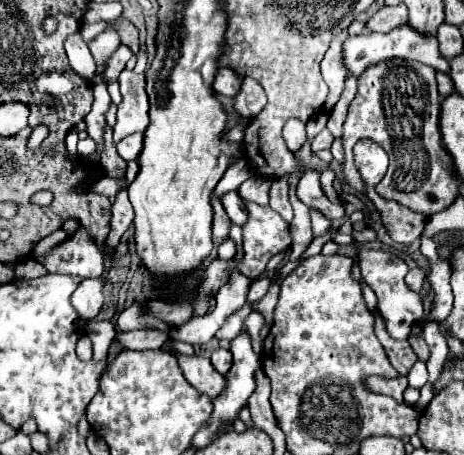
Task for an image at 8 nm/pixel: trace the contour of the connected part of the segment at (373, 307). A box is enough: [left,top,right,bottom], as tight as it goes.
[361,280,381,315]

